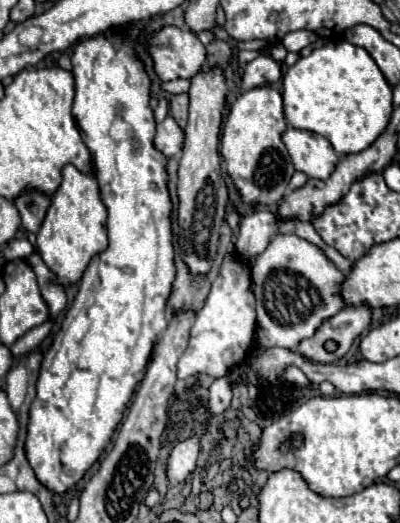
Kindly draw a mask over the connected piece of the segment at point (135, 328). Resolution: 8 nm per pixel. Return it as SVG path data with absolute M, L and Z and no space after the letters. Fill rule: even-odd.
M131 26L127 30L127 34L99 34L93 38L85 38L79 40L73 50L71 50L71 62L73 62L73 76L75 76L75 102L73 102L73 116L77 120L77 126L83 132L83 142L87 144L91 156L93 156L93 166L97 182L99 182L99 190L101 190L101 200L109 212L107 216L107 234L109 234L109 246L107 250L103 250L101 254L97 254L91 264L87 266L81 284L79 284L79 294L73 302L73 306L67 310L59 332L53 338L51 348L47 350L43 362L41 362L41 374L37 380L37 398L31 404L31 412L29 412L29 432L27 432L27 442L25 442L25 452L29 454L29 464L33 466L37 478L41 478L41 482L45 482L45 486L49 486L49 490L57 490L57 494L61 494L61 490L69 490L73 488L83 476L85 472L93 466L93 462L101 456L101 452L105 450L107 442L111 440L117 424L123 418L123 410L127 408L135 386L141 382L141 378L145 376L153 346L157 342L157 338L165 332L167 328L167 316L165 316L165 304L171 292L171 282L175 278L175 264L173 264L173 244L171 244L171 198L167 192L167 172L165 172L165 162L167 158L155 150L153 146L153 136L155 136L155 120L153 120L153 110L149 106L149 94L151 94L151 78L145 70L143 60L137 54L137 38L141 36L141 28Z

